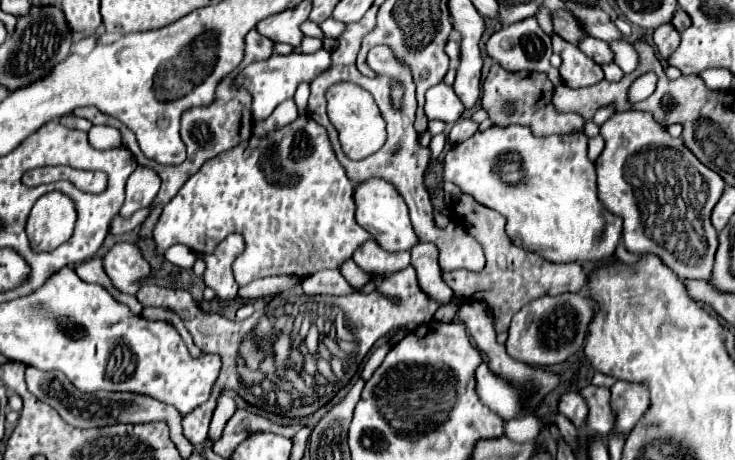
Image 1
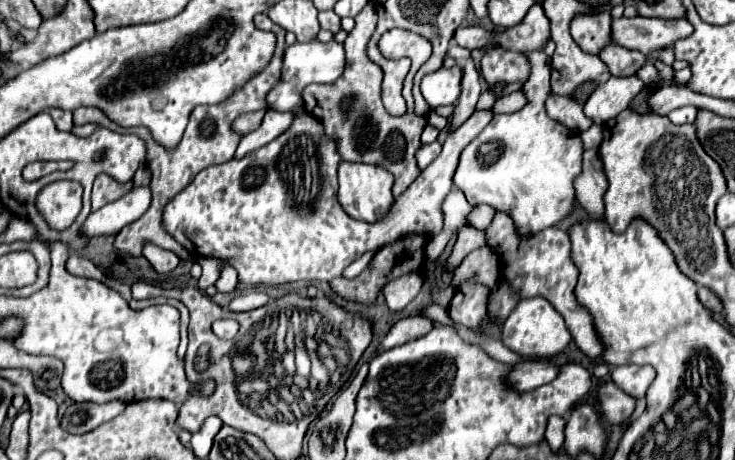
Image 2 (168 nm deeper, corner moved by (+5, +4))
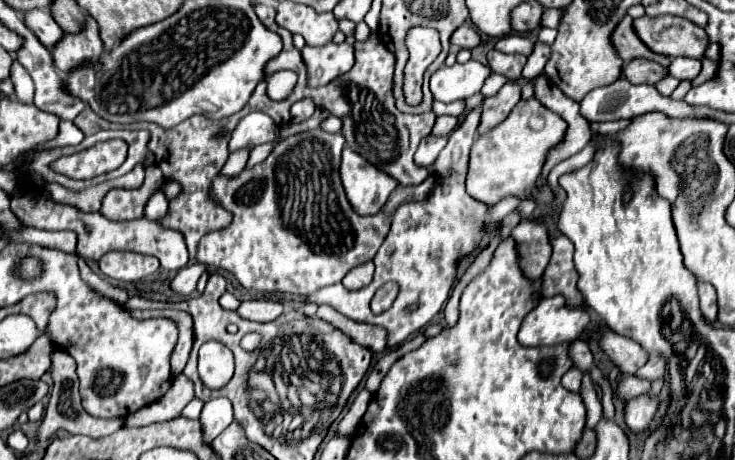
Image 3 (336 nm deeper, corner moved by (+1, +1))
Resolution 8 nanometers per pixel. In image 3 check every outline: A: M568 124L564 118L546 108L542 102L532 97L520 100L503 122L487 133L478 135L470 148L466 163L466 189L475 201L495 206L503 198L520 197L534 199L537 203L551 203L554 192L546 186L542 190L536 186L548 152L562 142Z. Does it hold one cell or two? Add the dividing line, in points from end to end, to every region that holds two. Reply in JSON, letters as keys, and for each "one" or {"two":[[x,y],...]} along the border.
{"A":"one"}

